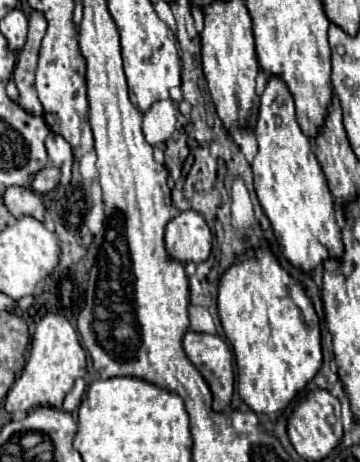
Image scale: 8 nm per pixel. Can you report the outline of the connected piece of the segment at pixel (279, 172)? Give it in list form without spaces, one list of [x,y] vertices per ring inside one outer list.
[[[278,76],[268,80],[266,90],[260,96],[254,134],[258,140],[258,154],[252,162],[252,170],[260,206],[270,220],[282,256],[292,266],[312,274],[328,258],[340,258],[344,246],[334,214],[334,198],[314,156],[312,142],[302,134],[296,122],[294,100]]]

